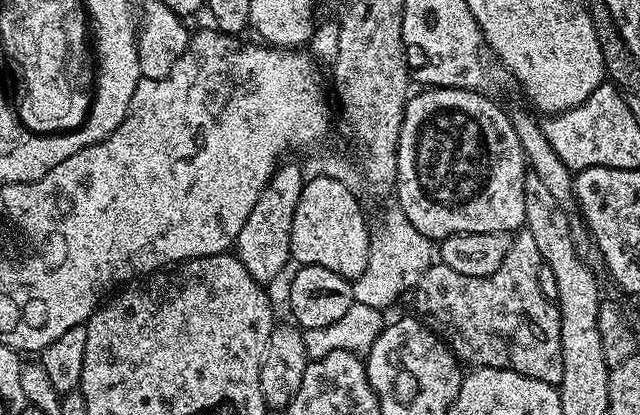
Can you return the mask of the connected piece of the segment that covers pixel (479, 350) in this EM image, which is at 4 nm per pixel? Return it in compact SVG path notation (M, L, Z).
M520 230L512 236L512 248L494 274L474 278L450 270L450 266L436 262L426 270L414 289L416 308L425 324L447 344L457 360L472 368L509 368L526 378L555 384L562 382L562 326L560 310L542 294L538 286L538 270L542 261L534 234Z

